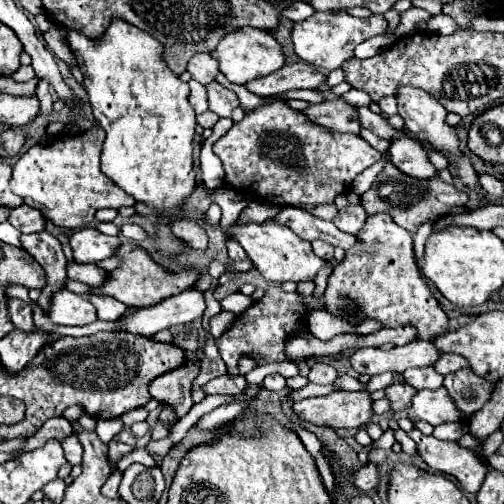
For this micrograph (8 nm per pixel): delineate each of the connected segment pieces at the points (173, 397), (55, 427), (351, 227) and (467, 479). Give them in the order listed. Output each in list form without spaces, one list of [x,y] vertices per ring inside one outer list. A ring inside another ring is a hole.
[[[190,363],[178,367],[176,371],[168,371],[168,375],[160,375],[160,379],[152,381],[152,397],[164,405],[170,405],[176,411],[176,417],[184,417],[194,401],[192,401],[192,381],[200,371],[200,363]]]
[[[48,419],[38,431],[36,435],[28,437],[24,447],[20,451],[14,451],[14,455],[20,455],[20,453],[28,453],[28,451],[34,451],[38,447],[42,447],[48,439],[56,439],[56,441],[62,441],[66,437],[70,437],[74,431],[72,431],[72,425],[68,419]]]
[[[356,203],[356,205],[348,205],[344,209],[338,209],[338,215],[336,215],[336,219],[332,219],[332,223],[340,231],[356,235],[356,231],[360,231],[360,227],[364,227],[366,217],[368,217],[366,211],[360,207],[360,203]]]
[[[412,429],[408,437],[414,439],[418,455],[430,469],[456,477],[462,489],[468,493],[476,493],[480,489],[488,465],[474,451],[464,449],[452,441],[426,437],[418,429]]]

